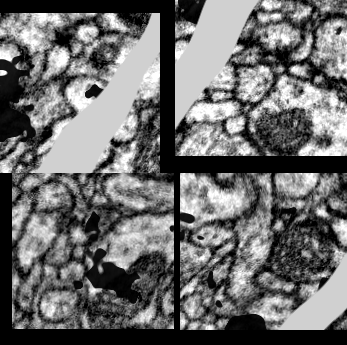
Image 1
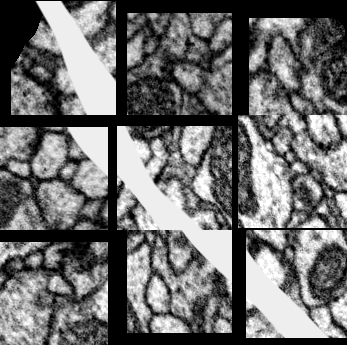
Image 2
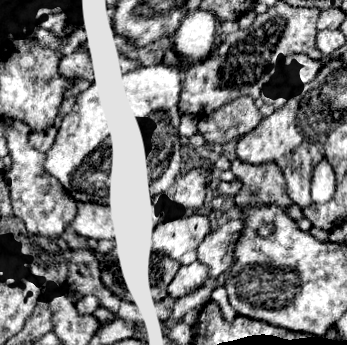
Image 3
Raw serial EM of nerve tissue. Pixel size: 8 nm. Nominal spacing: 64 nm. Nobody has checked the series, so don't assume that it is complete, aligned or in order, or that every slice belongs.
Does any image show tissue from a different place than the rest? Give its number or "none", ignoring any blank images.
none

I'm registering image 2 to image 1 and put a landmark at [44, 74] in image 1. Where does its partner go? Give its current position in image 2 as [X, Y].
[212, 313]

